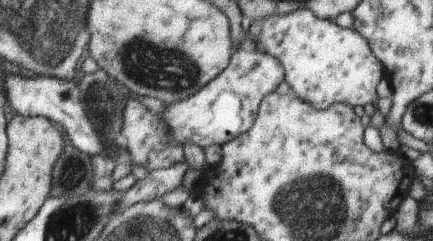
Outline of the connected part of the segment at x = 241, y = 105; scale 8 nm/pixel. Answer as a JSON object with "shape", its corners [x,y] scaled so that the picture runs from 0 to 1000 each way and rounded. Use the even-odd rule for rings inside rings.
{"shape":[[[582,174],[570,178],[545,207],[529,282],[483,353],[446,402],[393,427],[376,452],[374,485],[393,527],[388,577],[420,614],[427,593],[448,593],[467,618],[531,598],[538,568],[554,568],[587,527],[614,402],[635,386],[651,336],[658,336],[651,261],[637,237],[587,203]]]}

